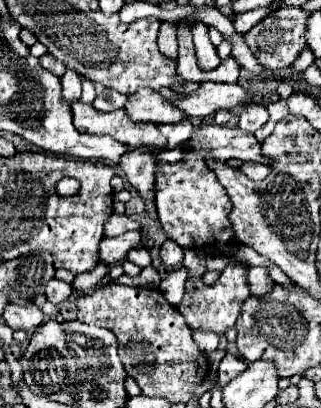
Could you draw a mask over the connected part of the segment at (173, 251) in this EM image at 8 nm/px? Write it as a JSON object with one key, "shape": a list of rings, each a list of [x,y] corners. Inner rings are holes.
{"shape":[[[172,239],[164,241],[160,247],[160,259],[162,263],[166,265],[172,265],[172,267],[178,267],[182,263],[182,247],[176,247],[176,243],[172,243]]]}

